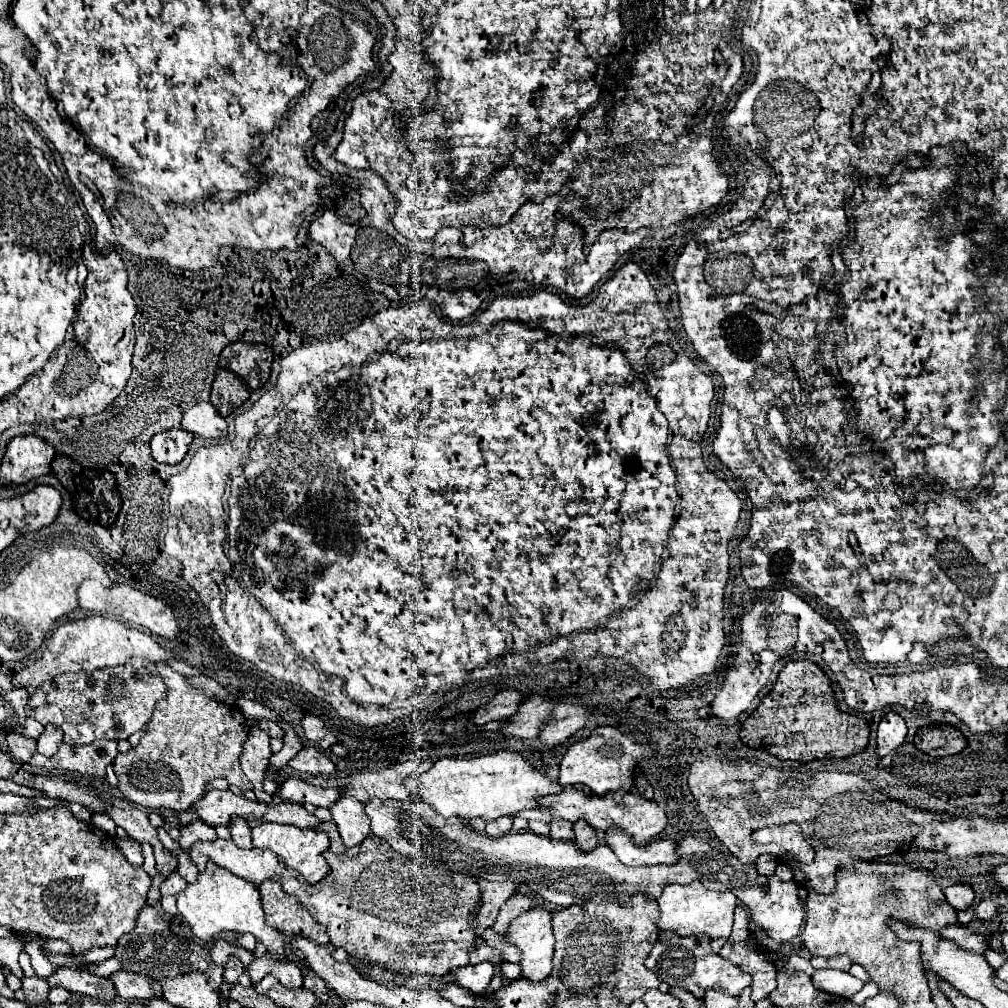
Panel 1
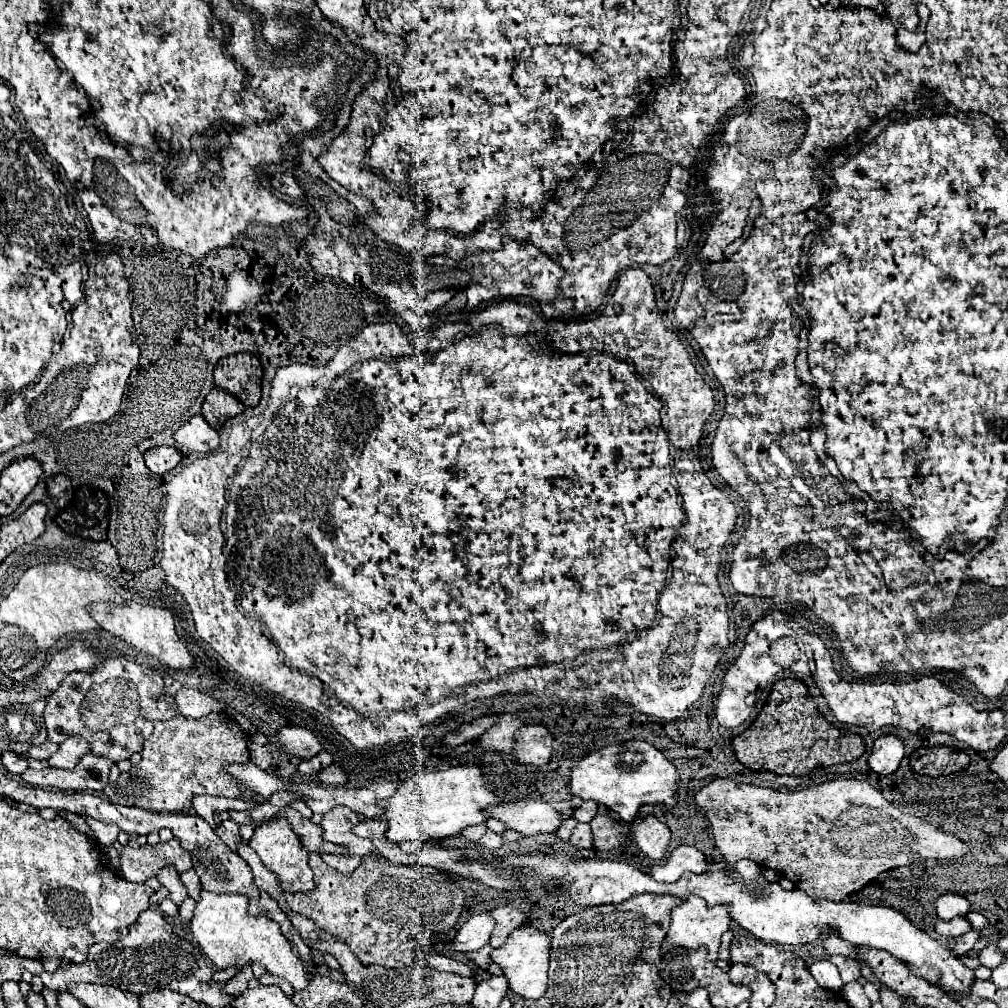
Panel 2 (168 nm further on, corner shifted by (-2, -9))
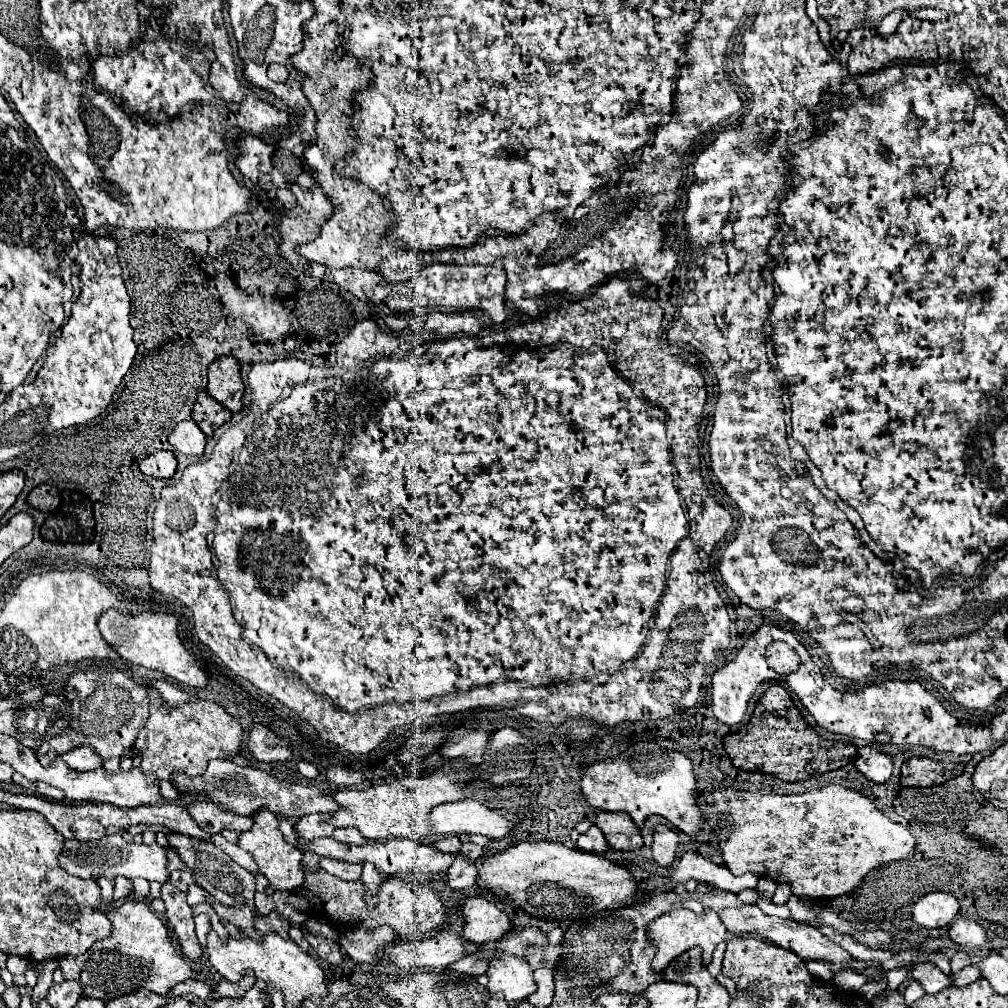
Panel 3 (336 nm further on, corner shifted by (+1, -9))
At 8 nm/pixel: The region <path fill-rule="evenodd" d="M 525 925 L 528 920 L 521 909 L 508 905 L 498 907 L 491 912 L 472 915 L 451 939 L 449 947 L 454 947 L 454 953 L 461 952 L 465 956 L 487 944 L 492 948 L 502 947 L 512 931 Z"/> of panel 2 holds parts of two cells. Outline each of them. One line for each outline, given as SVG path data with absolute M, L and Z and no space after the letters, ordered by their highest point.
M508 905L491 910L491 914L496 923L489 941L492 948L502 947L512 931L528 925L527 917L523 911L518 908L508 907Z
M491 912L472 915L457 931L454 939L451 939L449 947L454 947L454 953L461 952L465 956L478 951L489 944L494 927L496 923Z

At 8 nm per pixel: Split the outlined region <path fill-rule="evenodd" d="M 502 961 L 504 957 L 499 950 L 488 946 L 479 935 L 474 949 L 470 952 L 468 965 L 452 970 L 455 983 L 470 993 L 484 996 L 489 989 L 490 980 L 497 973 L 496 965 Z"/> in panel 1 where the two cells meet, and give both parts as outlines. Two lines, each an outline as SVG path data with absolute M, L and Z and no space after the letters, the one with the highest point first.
M479 935L477 937L476 945L474 945L474 949L470 952L468 964L475 965L482 961L488 961L497 965L504 961L504 957L499 950L488 946Z
M488 961L479 962L475 965L467 965L452 970L455 974L455 983L465 988L470 993L484 996L489 989L490 980L497 973L496 964Z

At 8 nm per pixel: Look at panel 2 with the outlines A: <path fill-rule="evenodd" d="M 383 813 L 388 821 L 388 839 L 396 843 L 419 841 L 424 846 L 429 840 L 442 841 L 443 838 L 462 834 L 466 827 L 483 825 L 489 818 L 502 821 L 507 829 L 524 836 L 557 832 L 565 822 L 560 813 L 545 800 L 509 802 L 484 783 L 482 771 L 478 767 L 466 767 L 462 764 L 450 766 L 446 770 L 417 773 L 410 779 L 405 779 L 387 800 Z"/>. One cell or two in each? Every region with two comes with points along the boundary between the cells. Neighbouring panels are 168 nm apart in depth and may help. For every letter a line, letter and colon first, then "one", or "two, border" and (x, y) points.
A: two, border (508, 801), (493, 805), (487, 811), (489, 817)

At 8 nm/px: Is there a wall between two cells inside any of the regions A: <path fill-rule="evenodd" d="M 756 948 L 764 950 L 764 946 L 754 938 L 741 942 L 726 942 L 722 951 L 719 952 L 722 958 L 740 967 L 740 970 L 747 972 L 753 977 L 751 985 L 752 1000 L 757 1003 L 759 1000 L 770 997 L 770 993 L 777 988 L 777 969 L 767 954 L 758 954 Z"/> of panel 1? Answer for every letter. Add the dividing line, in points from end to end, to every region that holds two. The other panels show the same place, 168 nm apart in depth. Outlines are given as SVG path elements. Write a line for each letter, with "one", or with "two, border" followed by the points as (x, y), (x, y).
A: one

